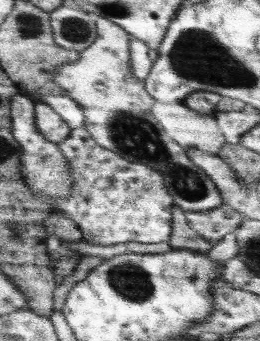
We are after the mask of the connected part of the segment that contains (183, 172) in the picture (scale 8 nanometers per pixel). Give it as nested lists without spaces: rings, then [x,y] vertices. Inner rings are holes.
[[[105,18],[96,20],[96,32],[97,38],[87,48],[78,52],[79,57],[75,61],[59,65],[59,69],[55,69],[55,75],[53,75],[53,84],[57,84],[63,90],[63,95],[69,96],[83,108],[85,122],[82,127],[91,134],[91,138],[94,138],[99,146],[115,152],[129,163],[142,164],[159,171],[163,175],[168,194],[183,212],[208,212],[215,208],[219,209],[224,203],[218,194],[218,187],[215,187],[206,172],[193,164],[185,153],[185,148],[173,140],[151,114],[155,99],[145,91],[144,81],[135,78],[131,71],[130,34]]]

